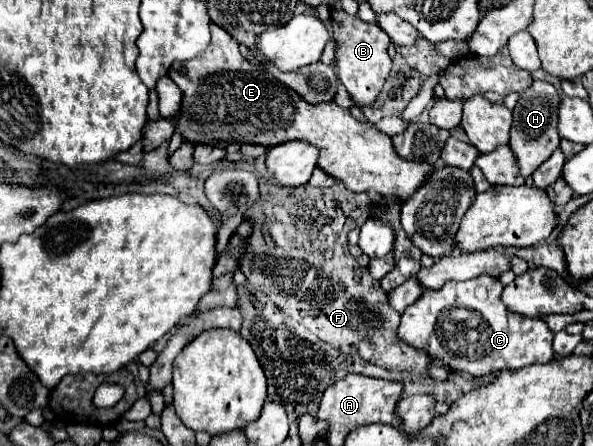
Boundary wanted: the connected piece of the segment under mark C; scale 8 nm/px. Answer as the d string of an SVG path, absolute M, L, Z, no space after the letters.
M487 274L463 282L449 280L441 290L425 290L421 298L401 314L397 336L409 346L427 352L431 358L443 360L447 368L475 378L553 360L553 332L547 322L509 312L499 300L501 290L503 284L499 278Z

